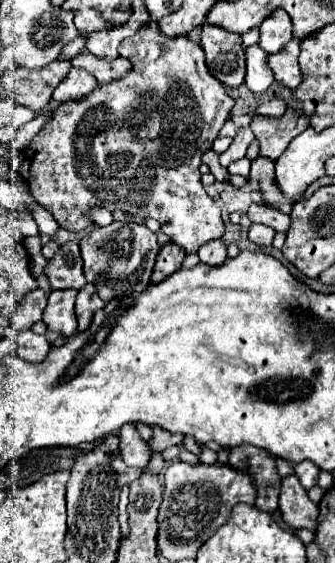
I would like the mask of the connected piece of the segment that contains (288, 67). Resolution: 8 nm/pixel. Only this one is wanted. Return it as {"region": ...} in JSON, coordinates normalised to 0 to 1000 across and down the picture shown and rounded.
{"region":[[[872,69],[842,83],[842,91],[800,98],[800,115],[818,126],[818,140],[866,158],[884,158],[890,147],[901,144],[896,119],[890,119],[890,98],[896,98],[896,73]]]}

